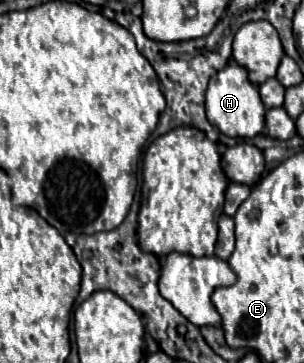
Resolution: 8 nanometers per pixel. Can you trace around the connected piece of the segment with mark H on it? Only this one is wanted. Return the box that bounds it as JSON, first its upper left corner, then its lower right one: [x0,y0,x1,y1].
[206,62,266,138]

